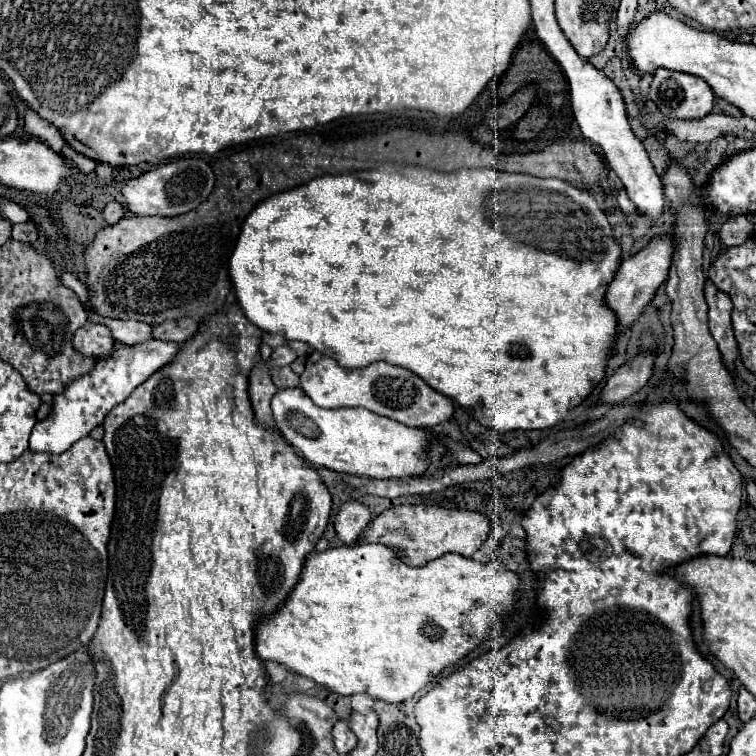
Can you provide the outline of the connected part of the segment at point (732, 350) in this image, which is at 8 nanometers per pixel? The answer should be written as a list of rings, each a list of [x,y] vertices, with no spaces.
[[[711,280],[705,282],[705,300],[709,306],[709,330],[719,344],[719,352],[723,356],[725,366],[731,374],[735,374],[735,358],[737,358],[737,340],[731,324],[731,298],[725,292],[719,292]]]

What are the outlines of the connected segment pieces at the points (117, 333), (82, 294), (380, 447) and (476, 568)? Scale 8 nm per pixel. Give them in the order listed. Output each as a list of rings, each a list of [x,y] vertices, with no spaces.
[[[87,312],[89,320],[91,322],[101,322],[101,324],[107,324],[109,330],[113,332],[113,338],[117,342],[123,342],[123,344],[141,344],[141,342],[149,342],[153,340],[151,338],[151,326],[149,324],[143,324],[143,322],[125,322],[125,320],[111,320],[111,318],[103,318],[103,316],[97,316],[95,312]]]
[[[64,271],[60,276],[61,282],[73,290],[77,296],[79,296],[79,300],[81,300],[81,304],[85,306],[85,310],[89,310],[89,292],[87,292],[87,288],[85,285],[72,273],[68,271]]]
[[[285,388],[275,392],[271,398],[271,410],[283,438],[311,464],[369,478],[417,476],[429,468],[429,458],[423,454],[423,448],[433,434],[425,434],[423,430],[383,418],[371,410],[319,408],[301,388]]]
[[[355,544],[355,546],[339,546],[339,548],[329,548],[325,552],[311,552],[305,560],[305,568],[301,572],[301,580],[297,582],[295,590],[291,592],[289,600],[285,602],[285,606],[273,616],[263,620],[263,624],[259,624],[257,628],[257,652],[263,660],[277,660],[285,666],[289,666],[291,670],[299,672],[301,676],[307,676],[311,680],[315,680],[317,684],[323,684],[327,688],[331,688],[333,692],[351,696],[357,692],[367,692],[369,696],[383,700],[387,704],[399,704],[405,702],[409,698],[413,698],[421,688],[425,688],[435,676],[439,676],[439,672],[443,672],[447,666],[453,666],[455,662],[459,662],[459,658],[463,658],[467,652],[473,650],[473,638],[477,642],[487,640],[487,636],[499,634],[499,616],[503,620],[507,620],[513,614],[513,596],[517,596],[521,588],[521,578],[519,574],[511,572],[511,570],[503,570],[501,566],[489,562],[475,562],[471,558],[463,558],[459,554],[443,554],[431,562],[427,562],[425,566],[413,568],[407,566],[403,562],[397,562],[395,552],[391,552],[391,548],[383,548],[381,544]]]

